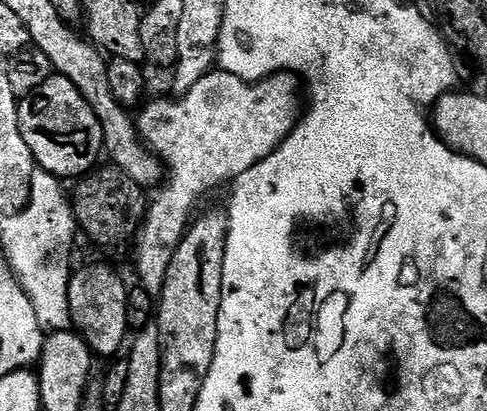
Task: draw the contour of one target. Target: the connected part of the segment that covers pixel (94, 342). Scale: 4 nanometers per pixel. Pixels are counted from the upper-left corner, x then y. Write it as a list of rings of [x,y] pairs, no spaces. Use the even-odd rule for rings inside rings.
[[[91,264],[72,273],[69,284],[69,312],[72,327],[83,337],[92,353],[98,357],[116,357],[122,344],[126,343],[128,324],[128,285],[109,266]]]

